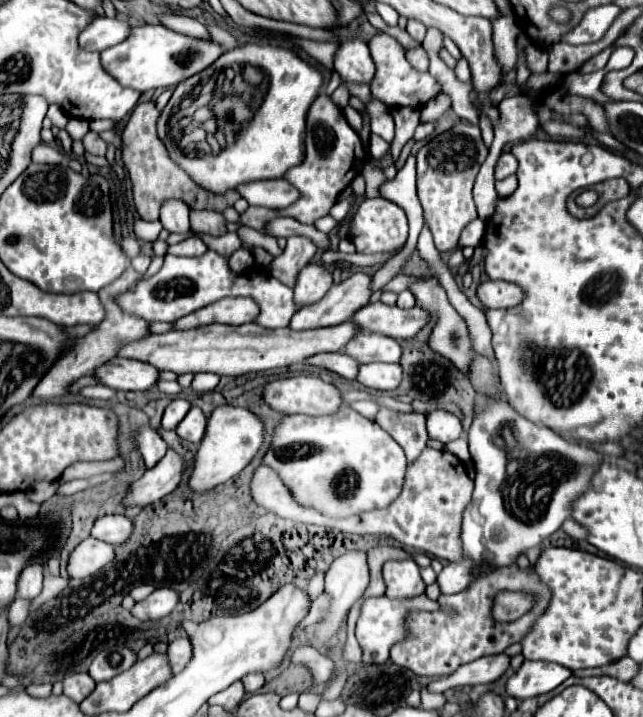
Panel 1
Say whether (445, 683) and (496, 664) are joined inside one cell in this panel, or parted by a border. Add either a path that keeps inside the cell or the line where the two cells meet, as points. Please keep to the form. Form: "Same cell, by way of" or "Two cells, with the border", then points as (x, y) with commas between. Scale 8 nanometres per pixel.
Same cell, by way of (487, 675)

